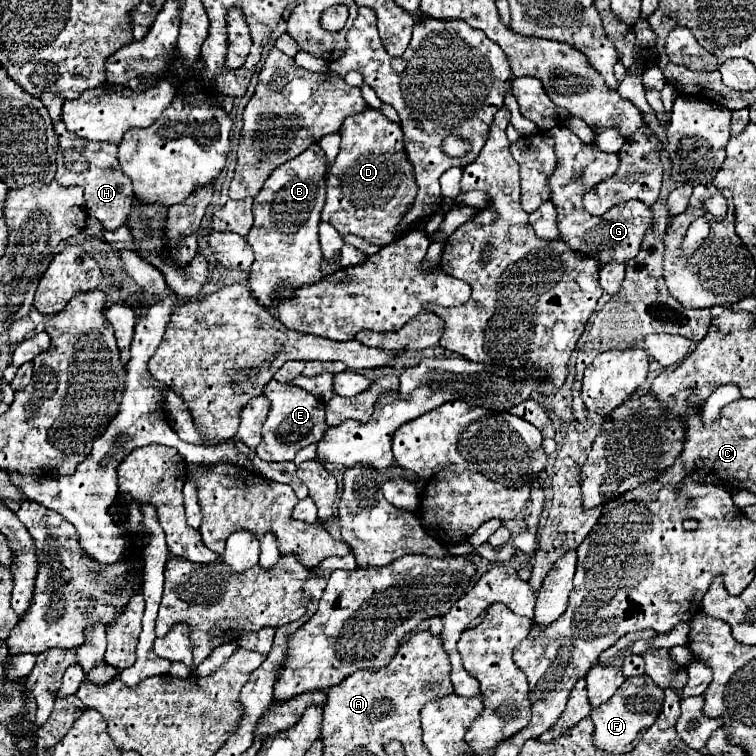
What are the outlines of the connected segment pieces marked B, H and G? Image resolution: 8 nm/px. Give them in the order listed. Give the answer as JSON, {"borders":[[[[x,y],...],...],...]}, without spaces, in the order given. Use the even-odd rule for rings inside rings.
{"borders":[[[[316,143],[308,147],[304,155],[298,155],[296,159],[290,159],[288,163],[276,167],[276,171],[272,171],[272,177],[264,183],[260,193],[254,197],[254,225],[246,235],[246,241],[250,243],[256,259],[252,263],[248,285],[260,305],[264,307],[278,305],[280,299],[272,297],[272,291],[278,285],[288,283],[292,287],[302,287],[306,283],[316,283],[322,279],[320,275],[322,251],[318,245],[318,223],[320,223],[320,211],[324,207],[324,183],[326,183],[326,155]]],[[[62,121],[54,125],[54,131],[58,133],[58,149],[60,149],[56,155],[58,171],[56,171],[54,181],[64,187],[82,187],[88,217],[102,221],[102,225],[108,231],[116,231],[118,227],[126,223],[132,209],[132,183],[128,181],[126,175],[122,175],[118,167],[118,157],[116,157],[118,145],[80,139],[72,135],[70,131],[66,131]]],[[[552,127],[544,131],[550,139],[554,139],[556,151],[556,169],[548,179],[550,185],[550,201],[558,213],[558,231],[560,239],[580,255],[590,255],[600,265],[604,263],[628,263],[640,251],[640,241],[644,239],[648,227],[652,225],[652,209],[638,199],[628,203],[618,203],[608,209],[604,215],[594,217],[582,205],[582,195],[590,191],[596,183],[611,177],[620,163],[616,153],[604,153],[594,143],[582,143],[568,127]]]]}

